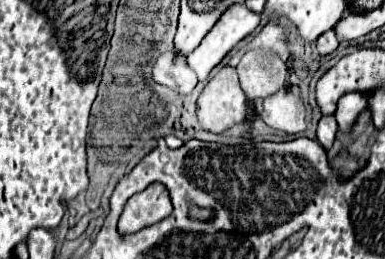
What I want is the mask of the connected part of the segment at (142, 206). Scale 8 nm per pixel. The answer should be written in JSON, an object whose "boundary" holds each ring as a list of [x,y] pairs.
{"boundary":[[[149,185],[145,191],[135,193],[125,205],[119,219],[119,233],[133,233],[147,225],[153,225],[171,215],[171,197],[165,185]]]}

